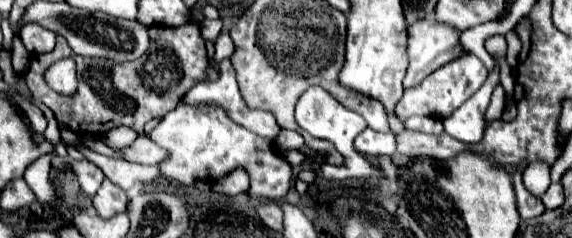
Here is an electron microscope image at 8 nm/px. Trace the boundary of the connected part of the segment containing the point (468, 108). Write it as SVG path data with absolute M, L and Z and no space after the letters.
M499 66L489 74L487 82L465 102L461 104L449 118L443 120L445 132L465 144L475 144L483 138L483 132L487 128L485 110L491 100L491 92L499 82Z

